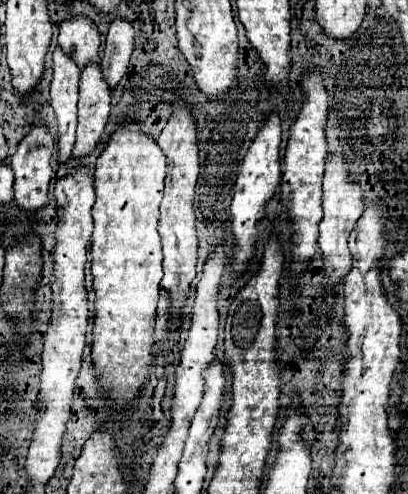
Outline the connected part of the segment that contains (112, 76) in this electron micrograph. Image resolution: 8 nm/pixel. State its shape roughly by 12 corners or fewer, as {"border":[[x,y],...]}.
{"border":[[127,18],[109,24],[101,58],[111,88],[127,72],[135,30]]}

